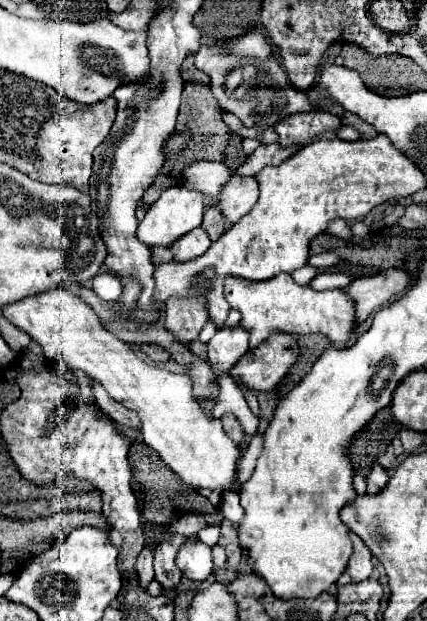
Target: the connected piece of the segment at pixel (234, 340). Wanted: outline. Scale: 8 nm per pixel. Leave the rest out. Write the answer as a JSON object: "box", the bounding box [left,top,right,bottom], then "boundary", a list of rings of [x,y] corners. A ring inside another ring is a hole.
{"box":[207,325,249,373],"boundary":[[[241,325],[221,327],[207,345],[211,369],[229,373],[229,369],[249,351],[249,333],[245,333]]]}

